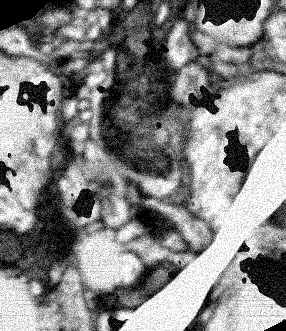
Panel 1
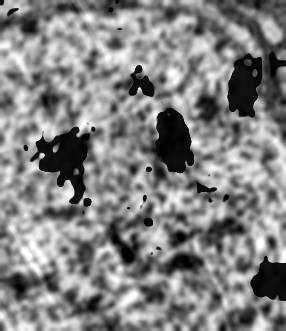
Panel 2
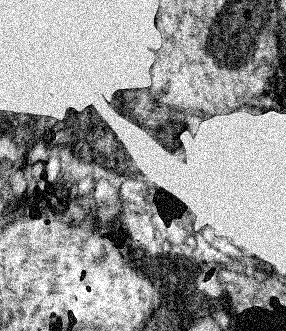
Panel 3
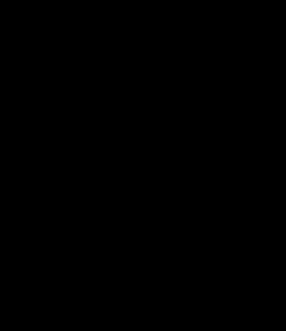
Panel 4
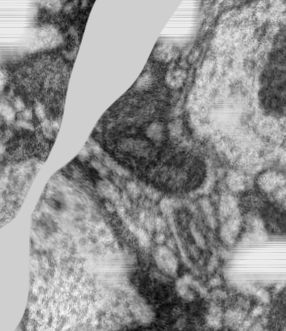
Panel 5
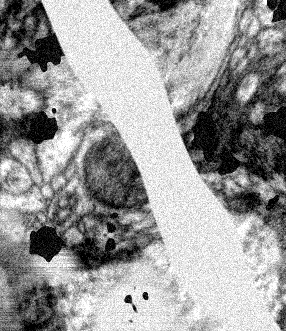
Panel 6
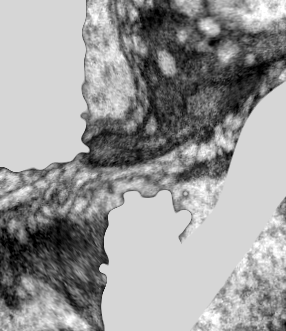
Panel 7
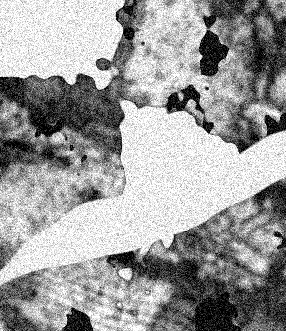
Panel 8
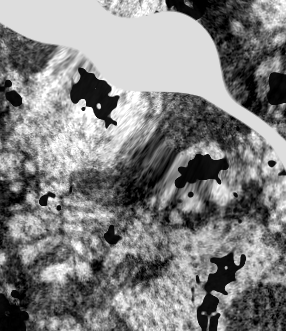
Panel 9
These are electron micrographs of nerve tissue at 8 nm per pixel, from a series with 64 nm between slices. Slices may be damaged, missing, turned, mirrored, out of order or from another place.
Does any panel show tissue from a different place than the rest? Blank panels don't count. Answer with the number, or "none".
2

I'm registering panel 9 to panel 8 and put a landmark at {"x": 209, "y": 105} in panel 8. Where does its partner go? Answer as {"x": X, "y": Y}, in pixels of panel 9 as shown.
{"x": 58, "y": 159}

